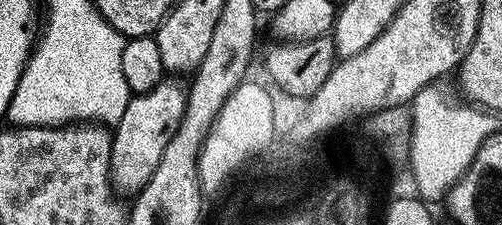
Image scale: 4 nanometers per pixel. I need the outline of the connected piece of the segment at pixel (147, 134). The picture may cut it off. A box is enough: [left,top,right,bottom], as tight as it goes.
[110,81,187,193]

